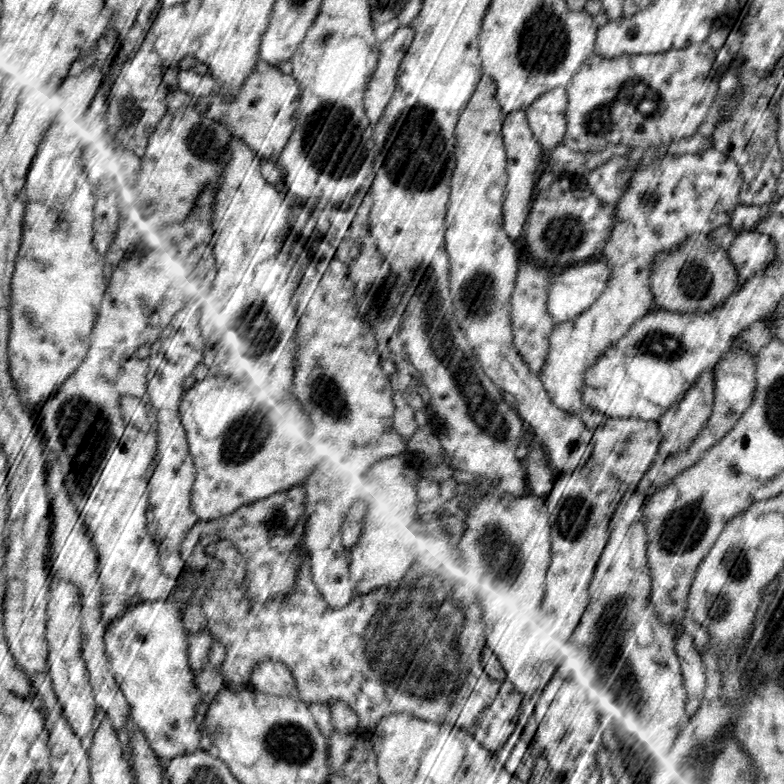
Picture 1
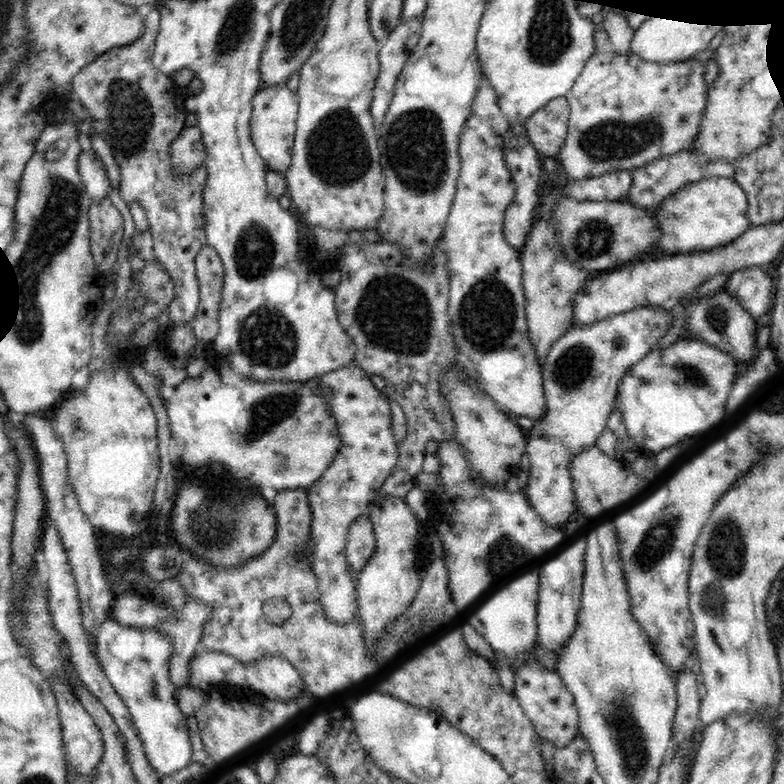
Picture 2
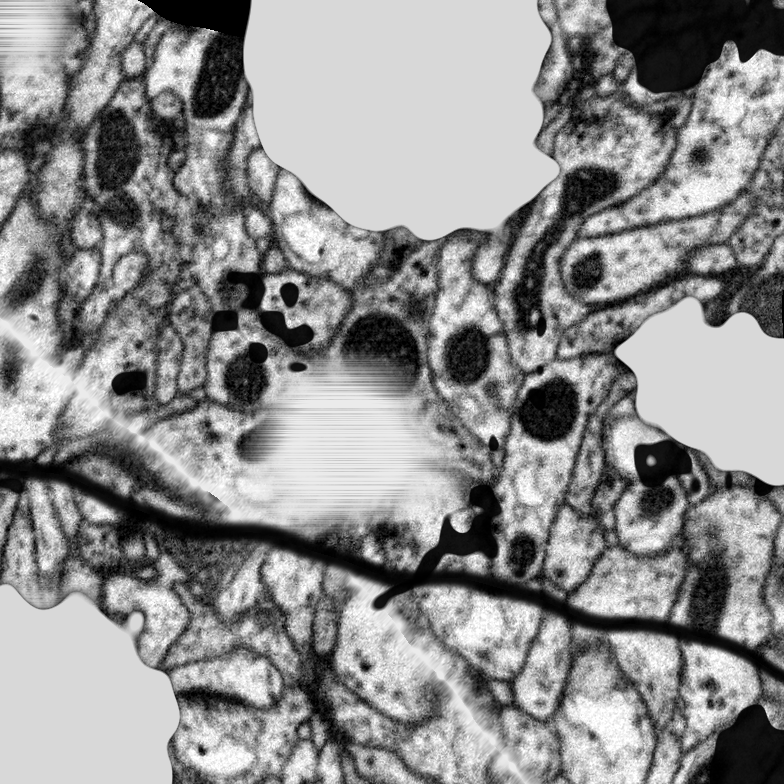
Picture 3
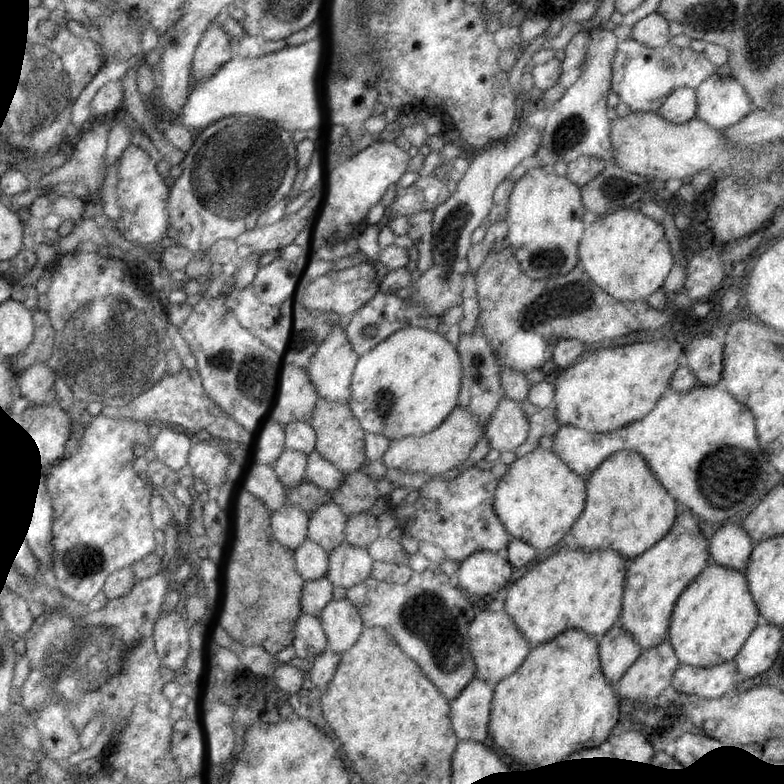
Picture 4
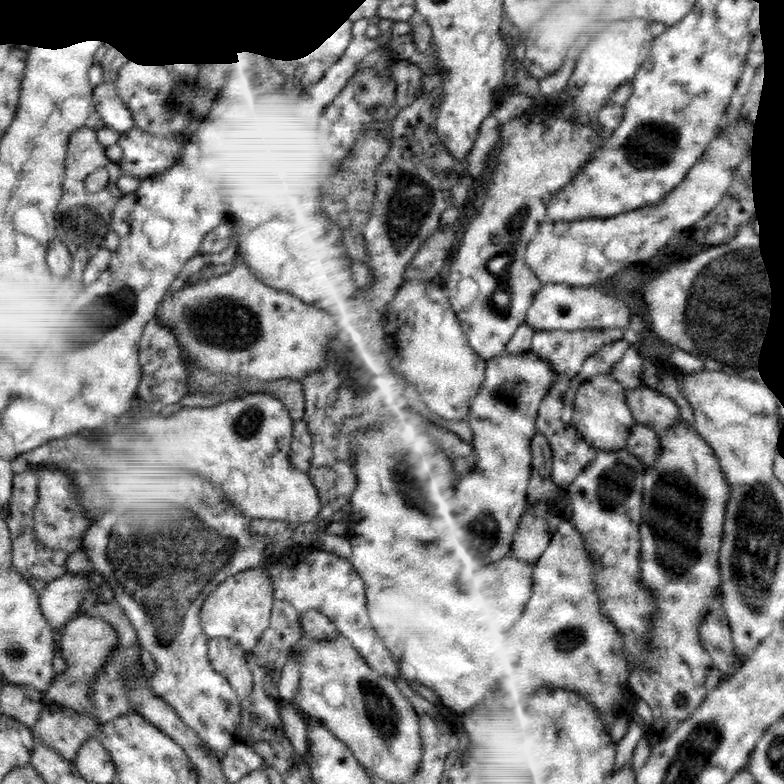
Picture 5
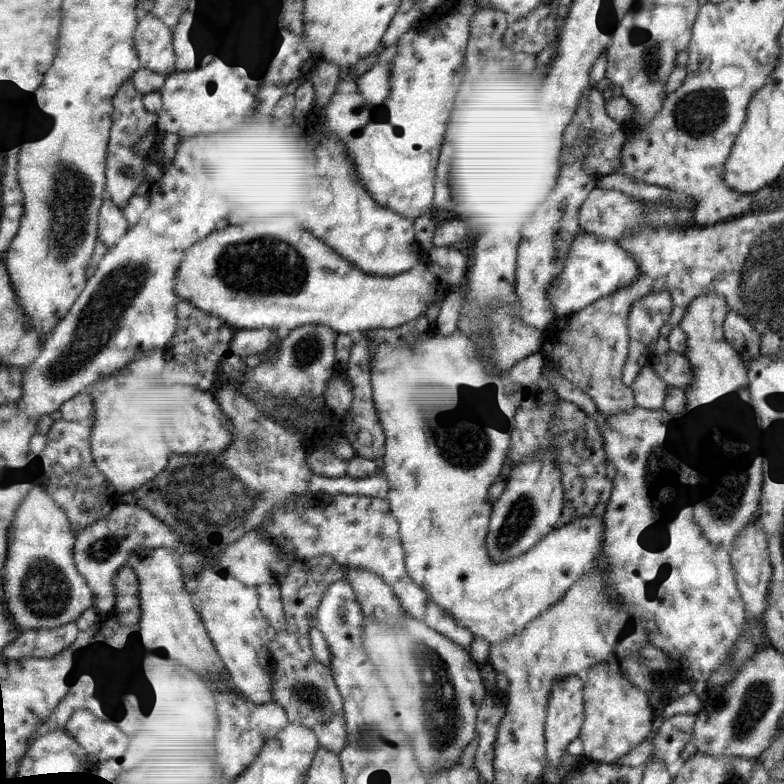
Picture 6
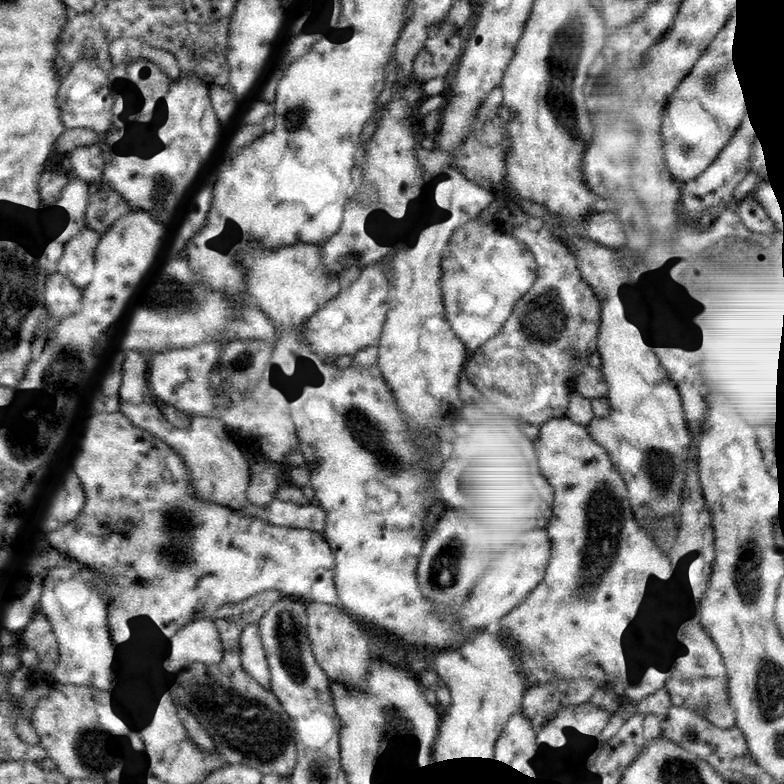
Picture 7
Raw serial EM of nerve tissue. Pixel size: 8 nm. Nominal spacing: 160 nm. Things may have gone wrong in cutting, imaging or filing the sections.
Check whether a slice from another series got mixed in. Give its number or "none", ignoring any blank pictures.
4

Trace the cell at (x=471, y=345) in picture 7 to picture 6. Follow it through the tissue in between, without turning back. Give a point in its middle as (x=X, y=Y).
(x=596, y=267)

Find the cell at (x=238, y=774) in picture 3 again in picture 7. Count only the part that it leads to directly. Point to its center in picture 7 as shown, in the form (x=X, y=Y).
(x=68, y=723)

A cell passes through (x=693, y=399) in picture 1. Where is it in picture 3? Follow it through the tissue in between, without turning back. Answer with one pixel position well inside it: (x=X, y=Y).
(x=644, y=529)

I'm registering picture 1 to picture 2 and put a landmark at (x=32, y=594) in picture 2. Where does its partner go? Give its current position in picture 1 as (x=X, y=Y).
(x=31, y=590)

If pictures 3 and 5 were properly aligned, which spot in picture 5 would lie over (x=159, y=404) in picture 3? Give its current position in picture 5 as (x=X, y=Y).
(x=131, y=409)

